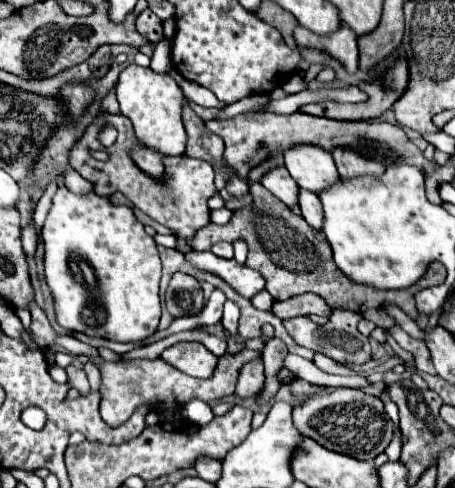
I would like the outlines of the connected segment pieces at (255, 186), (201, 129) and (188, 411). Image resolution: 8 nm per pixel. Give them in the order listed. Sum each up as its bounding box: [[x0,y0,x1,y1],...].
[[190,180,418,316],[182,98,234,189],[182,400,214,424]]

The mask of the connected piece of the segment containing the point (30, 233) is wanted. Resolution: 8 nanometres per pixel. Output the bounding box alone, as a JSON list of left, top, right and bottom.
[22,224,38,256]

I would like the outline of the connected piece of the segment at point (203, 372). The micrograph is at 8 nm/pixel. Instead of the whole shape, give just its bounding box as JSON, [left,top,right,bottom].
[160,342,218,378]

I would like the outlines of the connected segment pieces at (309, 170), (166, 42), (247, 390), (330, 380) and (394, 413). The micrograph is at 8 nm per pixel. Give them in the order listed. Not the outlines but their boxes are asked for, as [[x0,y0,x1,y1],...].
[[284,144,338,192],[150,38,172,72],[236,358,264,398],[282,354,369,388],[380,389,399,427]]

